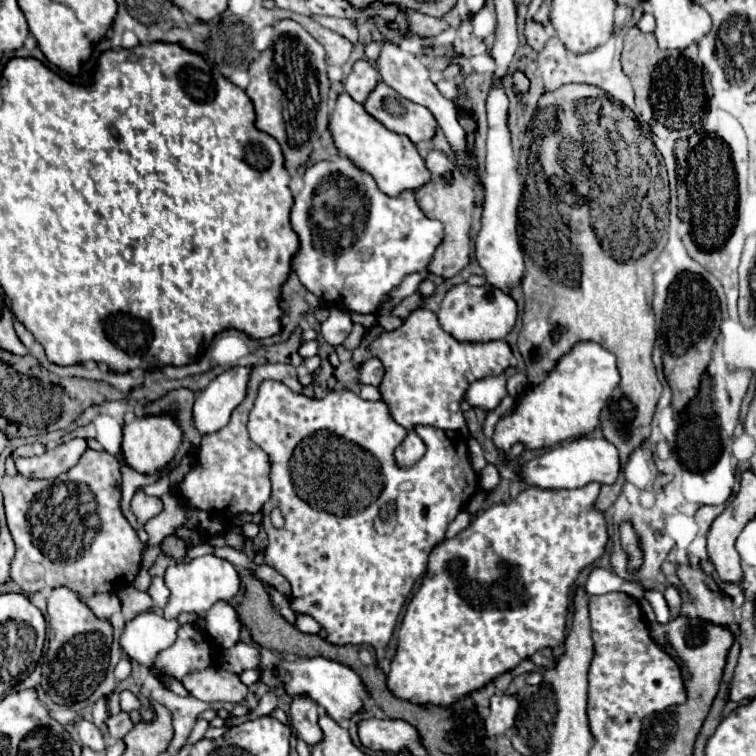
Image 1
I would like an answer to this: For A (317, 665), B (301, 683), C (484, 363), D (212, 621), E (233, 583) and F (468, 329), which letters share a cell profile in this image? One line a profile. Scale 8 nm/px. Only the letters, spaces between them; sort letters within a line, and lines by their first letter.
A B
C
D
E
F

